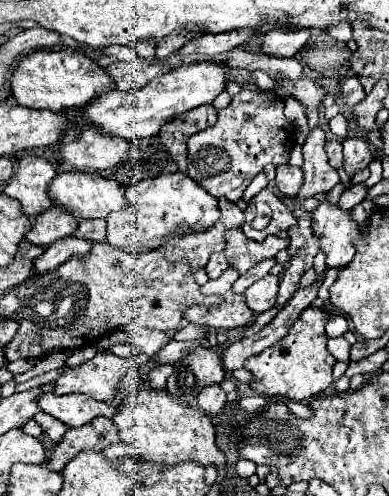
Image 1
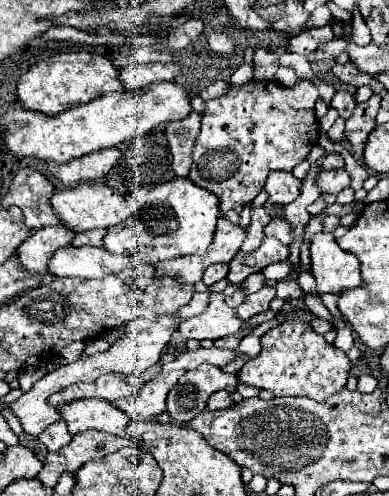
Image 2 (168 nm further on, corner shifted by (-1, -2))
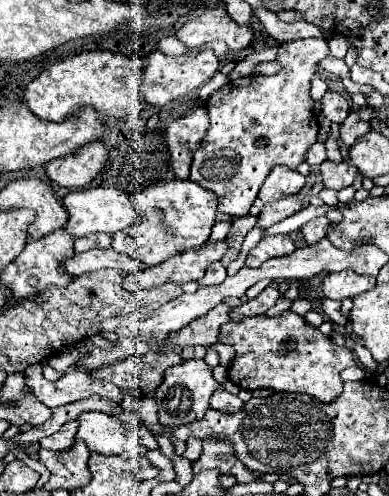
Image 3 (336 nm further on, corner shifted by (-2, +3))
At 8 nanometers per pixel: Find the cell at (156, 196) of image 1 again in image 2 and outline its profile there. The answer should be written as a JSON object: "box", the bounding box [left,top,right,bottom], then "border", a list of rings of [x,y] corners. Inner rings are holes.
{"box":[105,179,219,265],"border":[[[171,179],[153,187],[147,193],[145,203],[121,225],[107,229],[105,247],[117,255],[129,255],[143,263],[157,265],[165,259],[175,259],[193,253],[205,253],[211,245],[215,225],[219,219],[217,197],[193,185],[189,179]]]}

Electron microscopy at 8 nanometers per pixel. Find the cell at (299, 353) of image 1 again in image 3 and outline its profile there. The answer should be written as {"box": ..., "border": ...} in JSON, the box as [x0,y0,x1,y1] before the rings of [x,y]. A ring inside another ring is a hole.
{"box":[220,312,356,402],"border":[[[282,312],[274,318],[252,316],[252,318],[242,318],[240,322],[230,320],[220,330],[220,340],[226,340],[226,344],[234,346],[234,350],[236,350],[236,358],[228,366],[228,378],[244,390],[272,388],[276,392],[302,392],[320,402],[332,402],[342,392],[340,372],[344,368],[356,364],[356,356],[348,348],[336,346],[328,336],[324,336],[320,330],[308,326],[304,322],[304,318],[300,318],[292,312]]]}

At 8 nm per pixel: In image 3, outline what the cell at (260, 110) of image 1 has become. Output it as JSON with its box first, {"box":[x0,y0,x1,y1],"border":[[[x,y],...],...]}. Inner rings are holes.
{"box":[190,38,330,216],"border":[[[304,38],[292,40],[282,44],[276,60],[282,64],[282,72],[274,76],[246,76],[238,80],[230,80],[224,88],[216,90],[206,100],[206,110],[210,116],[210,126],[206,136],[200,142],[200,148],[194,152],[190,180],[200,184],[206,190],[212,190],[218,196],[218,212],[230,216],[244,216],[248,214],[254,198],[264,184],[268,172],[282,164],[288,168],[298,168],[306,158],[306,150],[318,138],[318,120],[312,112],[312,96],[310,96],[310,82],[316,74],[316,64],[330,54],[328,42],[318,38]]]}

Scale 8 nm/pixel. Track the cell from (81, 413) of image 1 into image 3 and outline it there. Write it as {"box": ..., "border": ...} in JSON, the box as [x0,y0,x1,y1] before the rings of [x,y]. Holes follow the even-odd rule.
{"box":[78,412,126,454],"border":[[[84,412],[78,416],[78,438],[88,444],[90,450],[100,454],[120,454],[124,450],[126,432],[124,424],[104,412]]]}

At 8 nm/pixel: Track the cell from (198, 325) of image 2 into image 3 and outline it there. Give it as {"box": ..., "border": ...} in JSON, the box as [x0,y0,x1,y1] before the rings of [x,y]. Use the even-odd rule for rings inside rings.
{"box":[168,302,230,346],"border":[[[222,302],[216,308],[212,308],[208,314],[196,318],[188,326],[184,326],[182,330],[170,332],[168,340],[176,346],[194,346],[194,344],[212,346],[218,342],[222,324],[226,324],[230,320],[228,314],[230,314],[230,306]]]}

